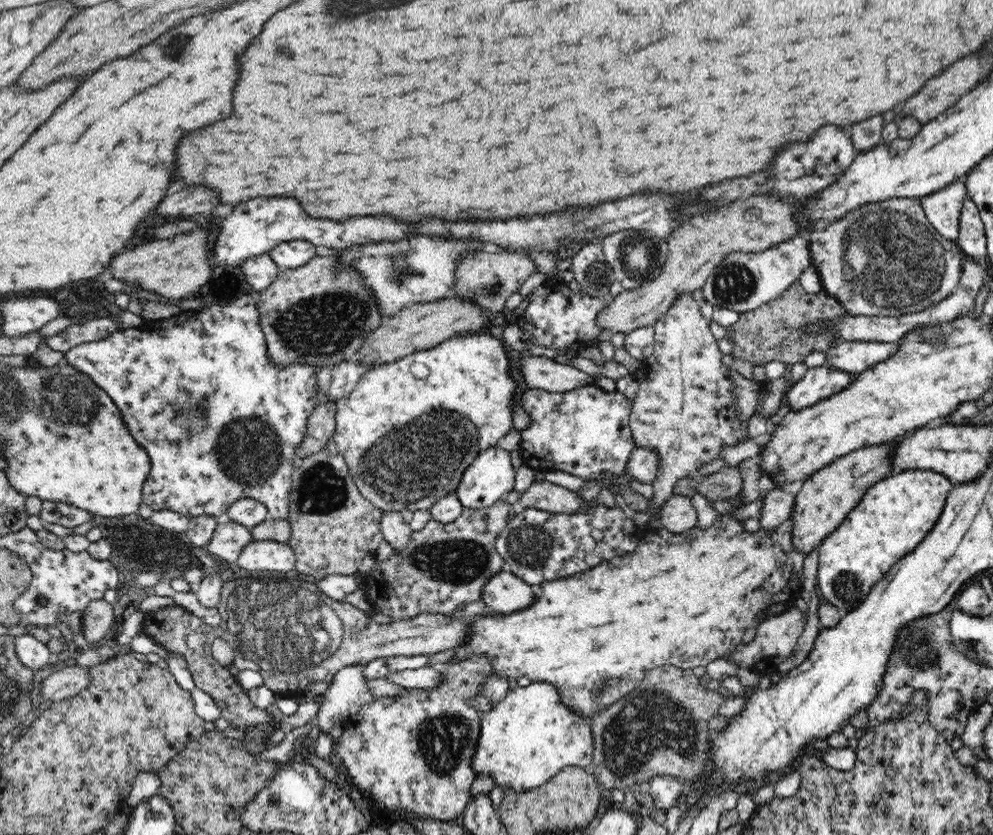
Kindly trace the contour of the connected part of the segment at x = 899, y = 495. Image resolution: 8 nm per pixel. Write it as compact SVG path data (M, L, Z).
M926 470L903 471L902 474L889 476L873 484L860 500L860 504L846 515L846 520L817 547L817 588L823 601L835 606L842 617L862 604L872 586L880 582L900 558L910 554L928 536L928 532L940 520L944 502L950 492L952 484L944 476Z

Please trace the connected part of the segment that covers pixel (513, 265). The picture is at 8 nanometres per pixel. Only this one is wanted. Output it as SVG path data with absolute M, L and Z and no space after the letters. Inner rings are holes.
M487 250L478 253L476 257L469 257L461 261L461 264L458 266L456 284L452 286L451 295L454 292L453 288L460 286L461 292L458 297L474 299L476 303L480 303L480 305L488 311L505 311L505 304L508 298L510 298L514 292L518 292L526 280L537 274L534 257L533 255L529 256L524 254L524 252L511 252L510 250Z

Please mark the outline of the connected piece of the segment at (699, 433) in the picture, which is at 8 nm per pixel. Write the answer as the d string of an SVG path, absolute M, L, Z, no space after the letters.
M682 293L670 305L670 308L653 325L653 353L642 360L641 367L634 374L640 383L638 394L631 402L629 427L633 441L637 447L647 448L655 452L658 461L658 472L652 481L654 498L649 501L647 514L650 522L656 524L657 514L667 498L674 495L674 485L683 477L690 477L700 472L706 464L720 458L722 448L745 443L748 438L748 421L738 417L734 392L734 379L730 368L722 361L725 355L719 347L719 342L710 330L710 323L702 315L698 299L693 293Z

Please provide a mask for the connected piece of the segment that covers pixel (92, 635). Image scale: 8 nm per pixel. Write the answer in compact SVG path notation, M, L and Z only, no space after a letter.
M102 598L89 602L81 612L81 631L89 644L100 642L110 632L114 618L112 610L112 605Z

